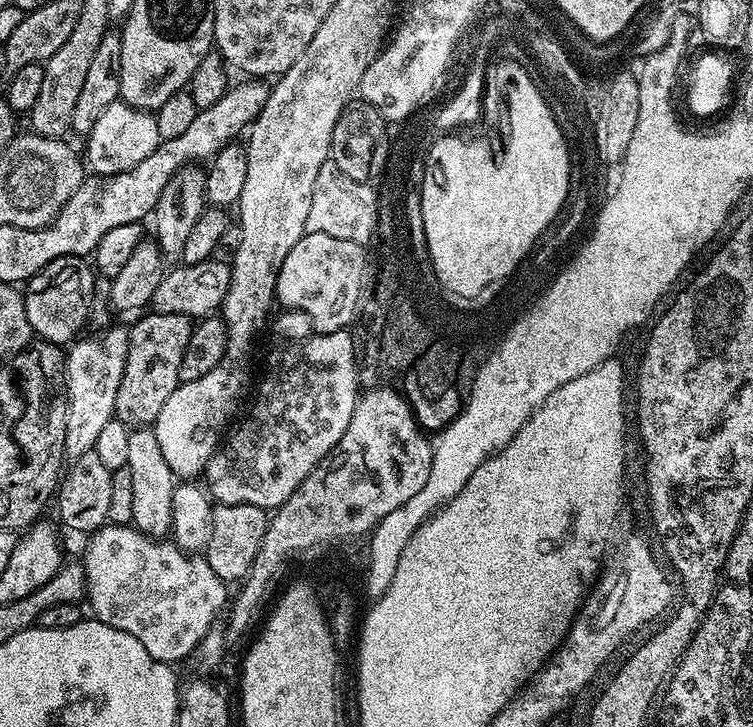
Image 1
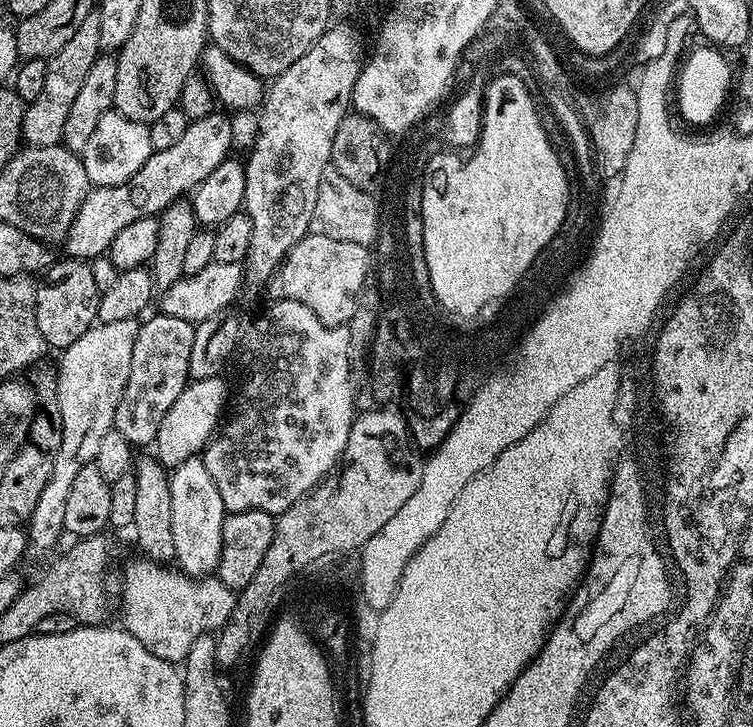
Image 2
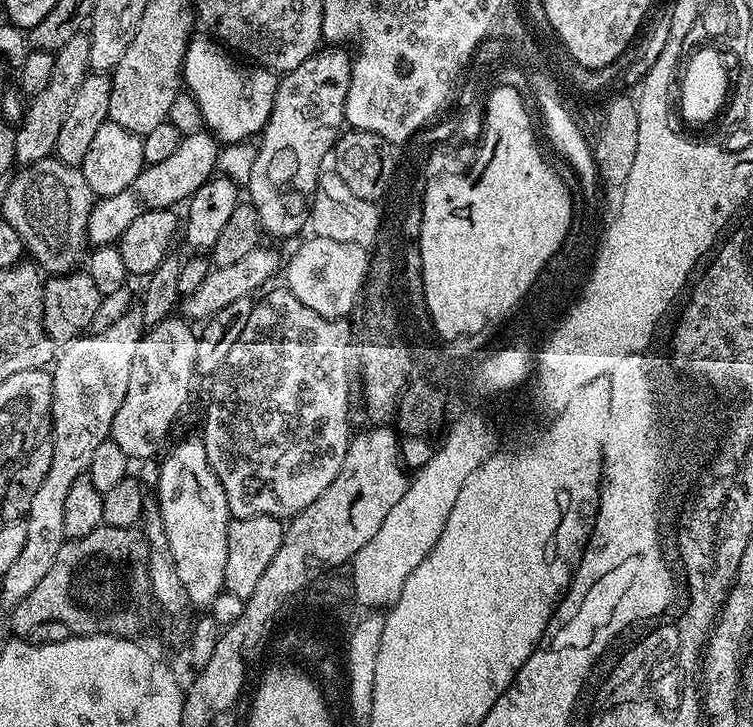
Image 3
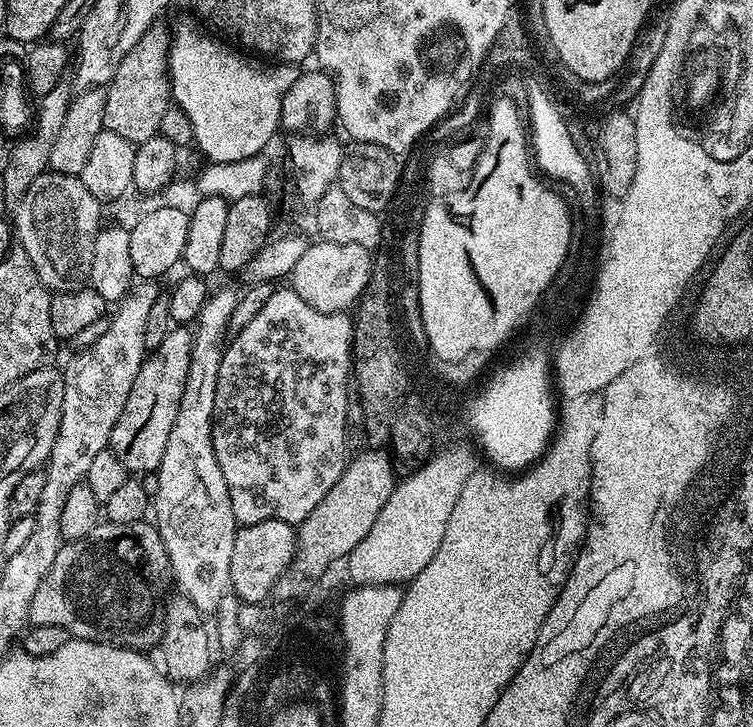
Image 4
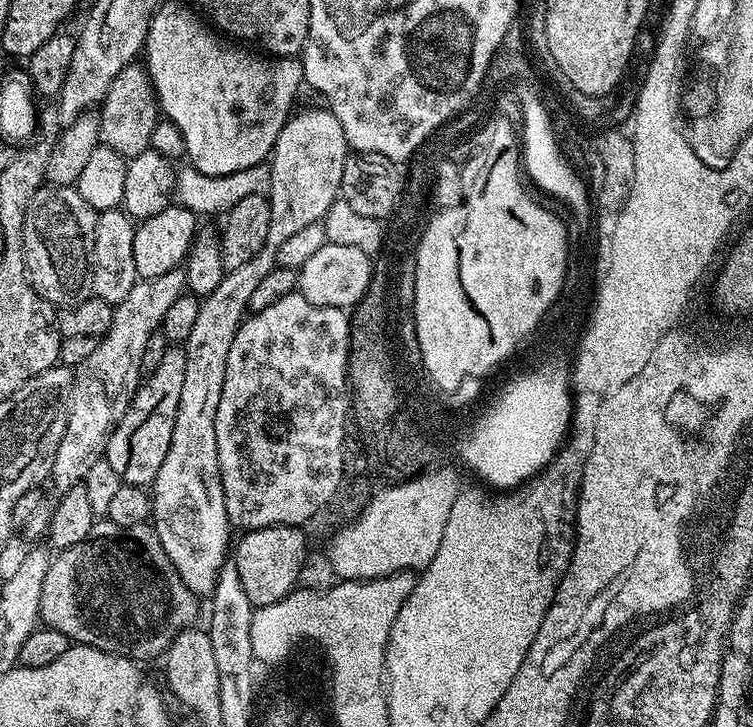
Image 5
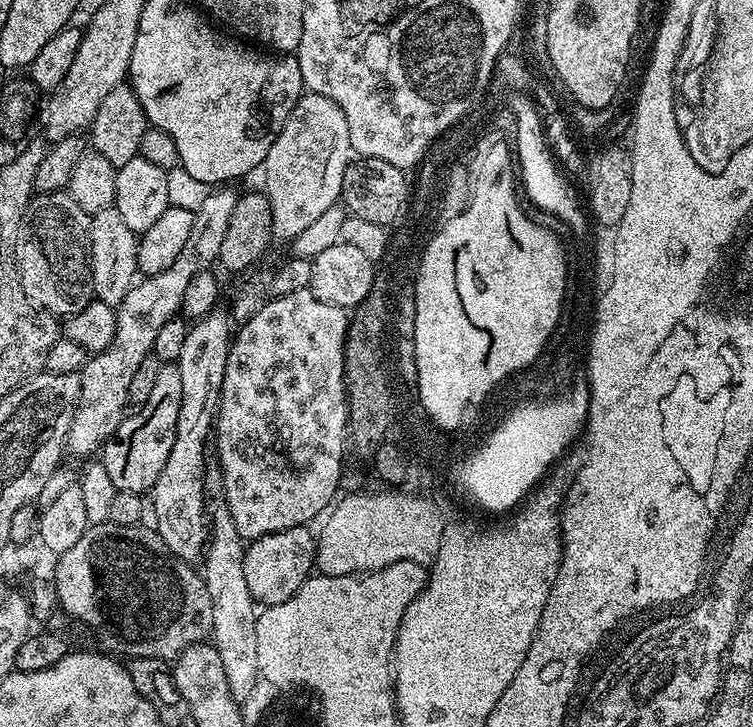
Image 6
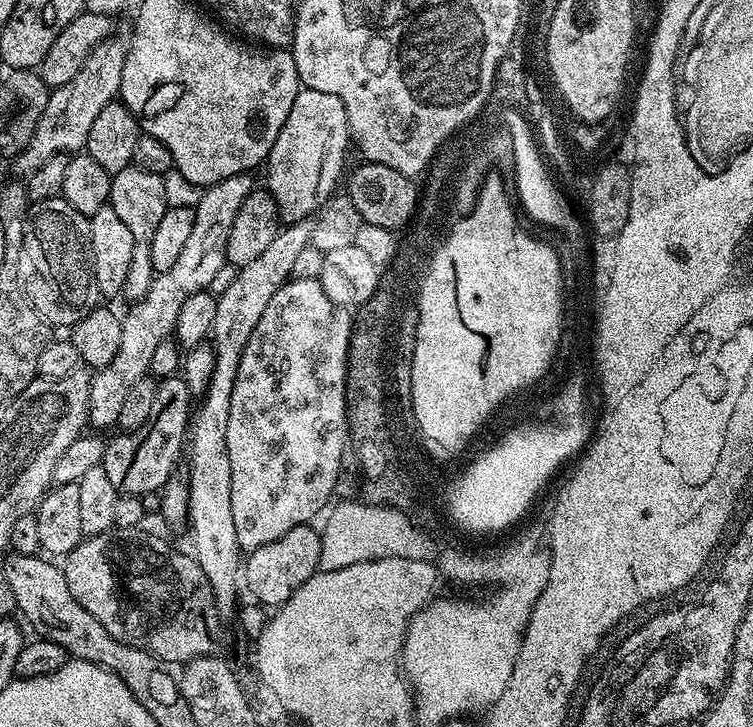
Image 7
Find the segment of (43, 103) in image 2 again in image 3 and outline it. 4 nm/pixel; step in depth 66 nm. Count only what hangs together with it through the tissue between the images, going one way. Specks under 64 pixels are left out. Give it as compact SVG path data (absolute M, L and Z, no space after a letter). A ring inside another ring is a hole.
M84 32L74 34L74 38L70 38L70 42L66 42L66 46L59 48L54 55L54 74L50 74L50 86L46 86L42 94L31 97L30 103L24 109L24 117L15 129L15 163L20 166L42 162L55 153L62 122L66 119L70 106L74 106L78 89L82 87L82 82L90 71L90 38Z

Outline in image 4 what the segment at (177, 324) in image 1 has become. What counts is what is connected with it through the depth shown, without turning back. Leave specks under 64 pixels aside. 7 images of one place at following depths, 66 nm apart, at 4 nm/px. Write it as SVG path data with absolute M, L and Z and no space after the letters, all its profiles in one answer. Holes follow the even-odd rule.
M187 327L169 328L158 350L145 355L138 378L134 378L130 398L126 398L126 406L118 422L114 422L110 441L112 453L129 474L155 473L162 462L162 454L166 454L166 442L170 439L170 430L174 430L174 418L178 418L182 390L186 390L186 378L190 374L192 337Z

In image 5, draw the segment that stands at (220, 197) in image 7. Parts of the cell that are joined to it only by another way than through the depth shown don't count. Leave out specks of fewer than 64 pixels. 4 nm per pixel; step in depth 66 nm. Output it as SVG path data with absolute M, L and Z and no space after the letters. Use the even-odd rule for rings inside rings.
M180 270L149 280L137 279L126 298L113 307L110 330L97 339L90 355L75 365L66 434L62 434L62 442L58 442L58 454L54 454L50 477L50 484L56 487L57 493L84 483L86 470L90 470L94 462L104 459L110 434L118 426L122 414L126 414L132 396L142 383L142 350L146 350L150 334L161 331L166 310L170 310L170 306L174 306L177 298L185 292L184 274Z

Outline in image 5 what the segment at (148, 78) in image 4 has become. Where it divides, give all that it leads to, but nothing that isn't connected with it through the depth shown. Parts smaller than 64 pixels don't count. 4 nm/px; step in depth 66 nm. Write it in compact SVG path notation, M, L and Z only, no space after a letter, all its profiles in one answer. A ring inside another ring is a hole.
M139 63L127 64L114 78L110 90L98 108L100 117L100 143L103 147L131 158L151 149L150 134L154 134L154 126L158 119L158 105L156 91L152 89L152 82L148 73Z

